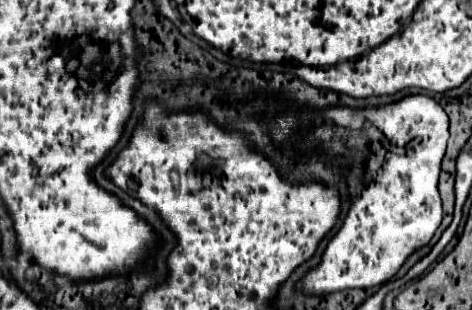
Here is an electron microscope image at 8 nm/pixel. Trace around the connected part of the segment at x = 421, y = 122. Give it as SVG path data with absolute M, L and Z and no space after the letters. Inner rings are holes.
M409 95L397 103L377 107L377 109L349 109L349 107L331 107L323 111L327 121L371 121L373 127L377 127L385 139L391 143L391 147L397 147L395 153L387 151L383 145L373 147L375 155L367 163L367 171L373 177L373 187L363 189L359 197L355 197L355 203L351 211L345 217L343 227L339 233L329 241L329 247L323 253L321 263L297 285L305 293L333 293L333 291L343 291L343 289L367 289L375 285L387 283L399 267L405 263L405 259L417 251L419 247L427 245L437 231L441 223L441 199L437 191L437 181L439 181L439 171L441 171L441 159L445 155L447 139L449 139L449 119L441 105L433 101L427 95Z

